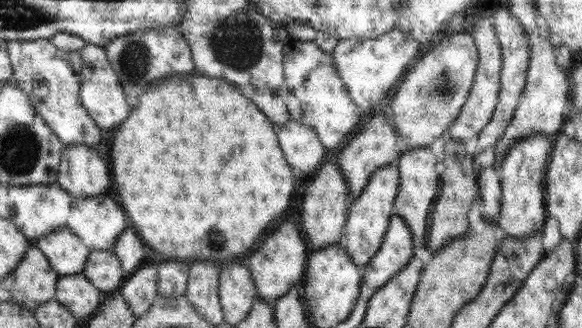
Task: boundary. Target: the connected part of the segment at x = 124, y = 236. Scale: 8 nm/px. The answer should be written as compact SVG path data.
M130 228L123 230L123 233L116 239L112 251L121 262L124 272L132 274L147 264L142 239Z

